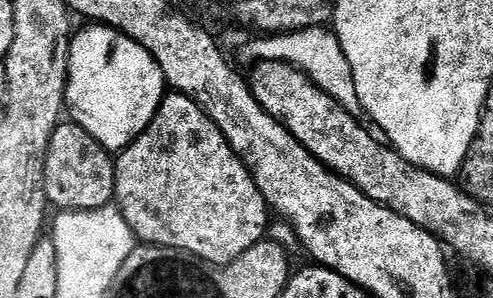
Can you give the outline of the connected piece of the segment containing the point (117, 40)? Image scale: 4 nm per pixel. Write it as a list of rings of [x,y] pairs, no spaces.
[[[88,25],[71,40],[65,89],[71,118],[110,153],[131,145],[150,125],[166,94],[162,69],[140,43],[114,27]]]

